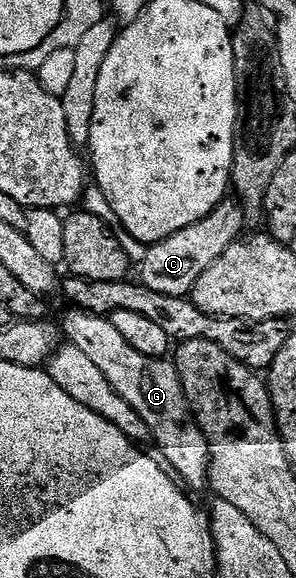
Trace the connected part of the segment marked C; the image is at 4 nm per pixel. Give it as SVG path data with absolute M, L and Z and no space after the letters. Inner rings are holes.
M222 201L207 217L195 221L195 225L187 225L187 229L179 229L179 233L152 244L139 261L140 283L147 289L155 289L155 293L167 293L167 297L188 296L192 292L195 281L207 269L211 269L217 258L232 243L237 242L242 234L241 225L247 218L246 212L240 202L229 202Z

